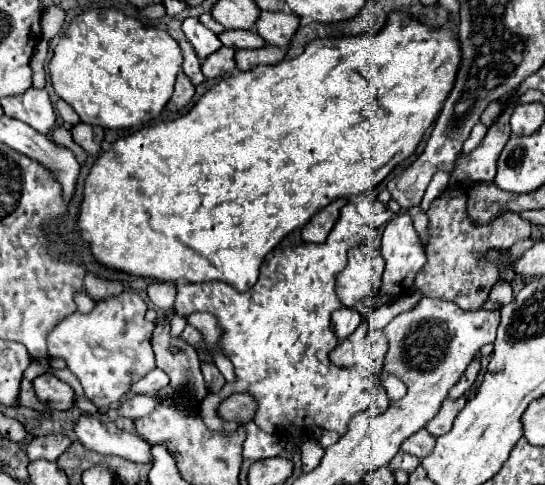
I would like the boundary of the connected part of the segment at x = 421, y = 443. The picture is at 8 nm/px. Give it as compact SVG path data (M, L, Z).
M420 430L420 432L412 434L408 440L404 440L404 444L400 446L400 450L402 450L402 452L408 452L408 454L412 454L412 456L416 456L416 458L422 460L422 458L428 456L428 454L432 452L432 448L436 446L434 440L436 440L436 438L434 438L432 434Z

